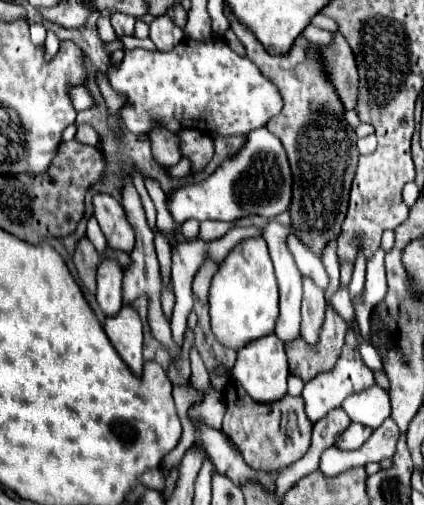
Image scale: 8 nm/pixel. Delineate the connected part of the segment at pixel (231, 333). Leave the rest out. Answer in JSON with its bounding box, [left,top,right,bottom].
[210,238,278,348]

